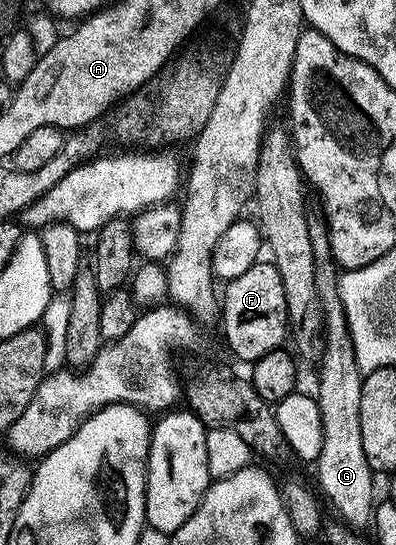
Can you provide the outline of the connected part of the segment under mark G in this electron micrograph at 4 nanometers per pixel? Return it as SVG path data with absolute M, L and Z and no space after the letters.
M311 213L308 214L307 220L309 241L313 241L317 293L323 306L323 354L321 356L323 368L319 371L319 391L317 390L323 426L323 445L317 460L320 487L318 490L326 506L331 506L347 527L370 528L373 523L371 498L375 495L376 476L365 457L365 445L361 445L361 385L364 372L360 371L357 365L349 325L341 305L340 272L337 270L334 257L331 256L331 234L327 232L326 218L322 214Z

